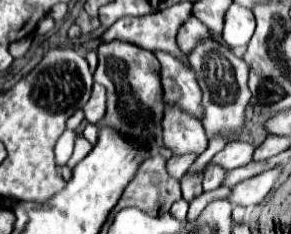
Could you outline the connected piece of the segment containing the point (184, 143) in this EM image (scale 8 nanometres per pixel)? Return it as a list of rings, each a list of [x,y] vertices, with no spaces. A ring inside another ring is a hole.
[[[175,104],[165,106],[163,142],[173,154],[201,154],[207,148],[207,136],[201,122]]]

